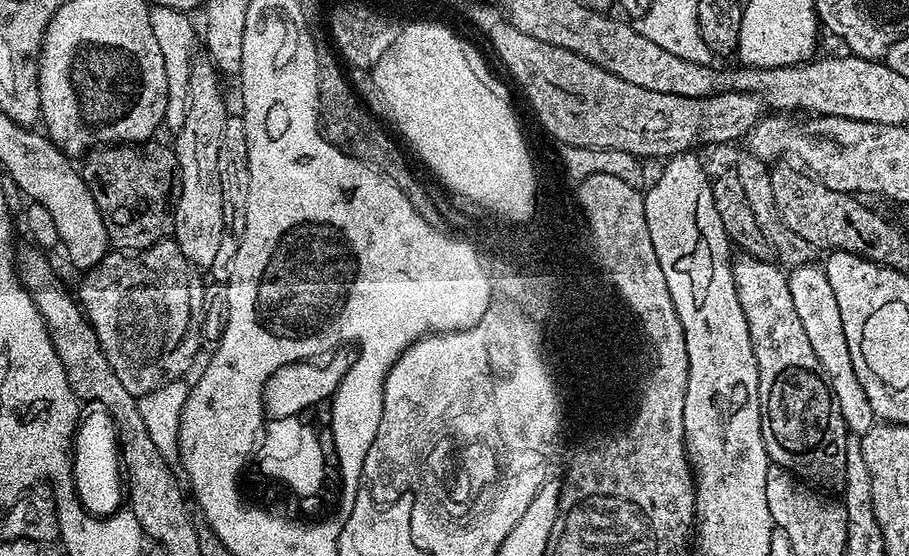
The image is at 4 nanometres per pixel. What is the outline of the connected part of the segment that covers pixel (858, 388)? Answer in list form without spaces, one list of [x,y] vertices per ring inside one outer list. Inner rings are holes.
[[[816,262],[793,267],[787,277],[794,310],[798,310],[798,318],[806,329],[806,338],[810,338],[810,347],[814,349],[818,362],[822,362],[822,370],[826,370],[832,395],[836,397],[838,410],[842,410],[844,425],[853,437],[862,437],[877,423],[877,418],[874,410],[870,410],[870,402],[866,398],[866,390],[862,390],[862,382],[858,382],[858,374],[854,374],[854,361],[850,359],[850,346],[846,346],[842,314],[838,314],[834,290],[830,290],[824,269]]]

